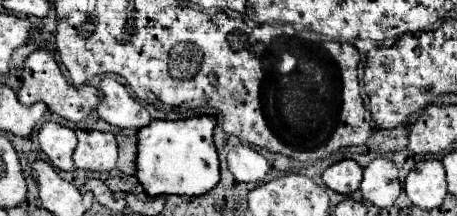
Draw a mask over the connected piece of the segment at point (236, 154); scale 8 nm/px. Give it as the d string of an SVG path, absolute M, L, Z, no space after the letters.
M238 145L228 153L228 169L240 183L262 181L268 173L268 161L248 145Z

